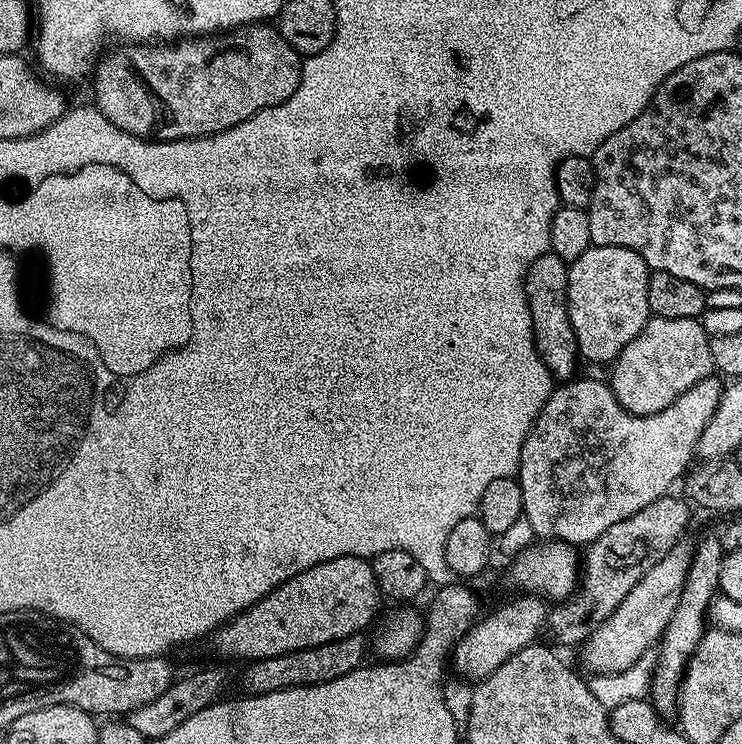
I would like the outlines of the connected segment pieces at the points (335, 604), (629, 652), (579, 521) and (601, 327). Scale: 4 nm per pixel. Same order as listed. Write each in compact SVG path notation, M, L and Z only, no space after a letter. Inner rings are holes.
M339 556L330 562L310 566L310 570L302 570L294 578L282 582L282 586L266 594L254 606L239 612L234 619L227 620L216 629L211 640L213 639L213 646L224 656L233 656L234 659L245 662L265 660L290 654L294 650L306 650L310 646L322 646L326 642L338 642L347 636L363 633L363 628L368 630L373 627L380 603L380 587L374 578L371 563L362 556Z
M684 546L671 548L662 558L662 562L654 562L646 574L626 594L626 598L603 622L592 629L587 640L582 645L585 652L584 660L593 668L596 674L623 674L623 672L638 661L663 636L670 618L674 618L674 610L680 601L684 584L688 581L688 565L690 552Z
M713 374L702 382L690 386L690 390L686 390L686 394L682 394L674 402L670 402L670 406L666 406L666 410L658 410L658 414L636 416L632 412L627 412L627 410L621 406L616 395L612 393L611 387L609 387L605 381L603 384L600 380L580 379L581 378L573 378L567 382L561 383L559 386L553 387L550 398L542 406L538 418L532 423L532 428L528 432L528 437L524 439L522 458L520 459L520 470L518 473L518 479L522 486L523 519L526 521L526 524L528 520L528 524L532 527L532 532L536 535L536 538L544 542L563 542L573 546L587 546L591 544L593 540L598 539L610 526L614 526L618 522L622 522L626 518L638 514L640 510L646 506L650 506L650 504L658 498L667 496L673 491L672 483L674 483L680 475L683 477L685 473L689 471L688 463L694 460L696 456L698 438L702 438L702 430L706 430L706 424L710 422L710 418L714 418L714 410L718 410L718 402L722 398L725 389L721 377Z
M593 246L568 266L568 309L581 357L607 365L638 338L650 319L648 278L650 269L634 250L622 246Z

